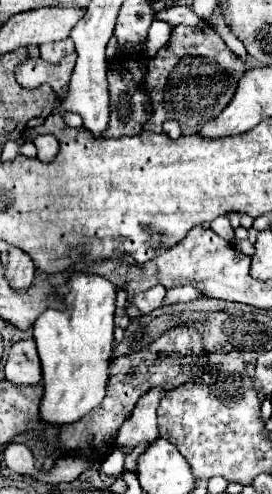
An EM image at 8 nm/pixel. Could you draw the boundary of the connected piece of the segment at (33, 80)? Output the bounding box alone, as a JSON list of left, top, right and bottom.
[17,46,75,96]

